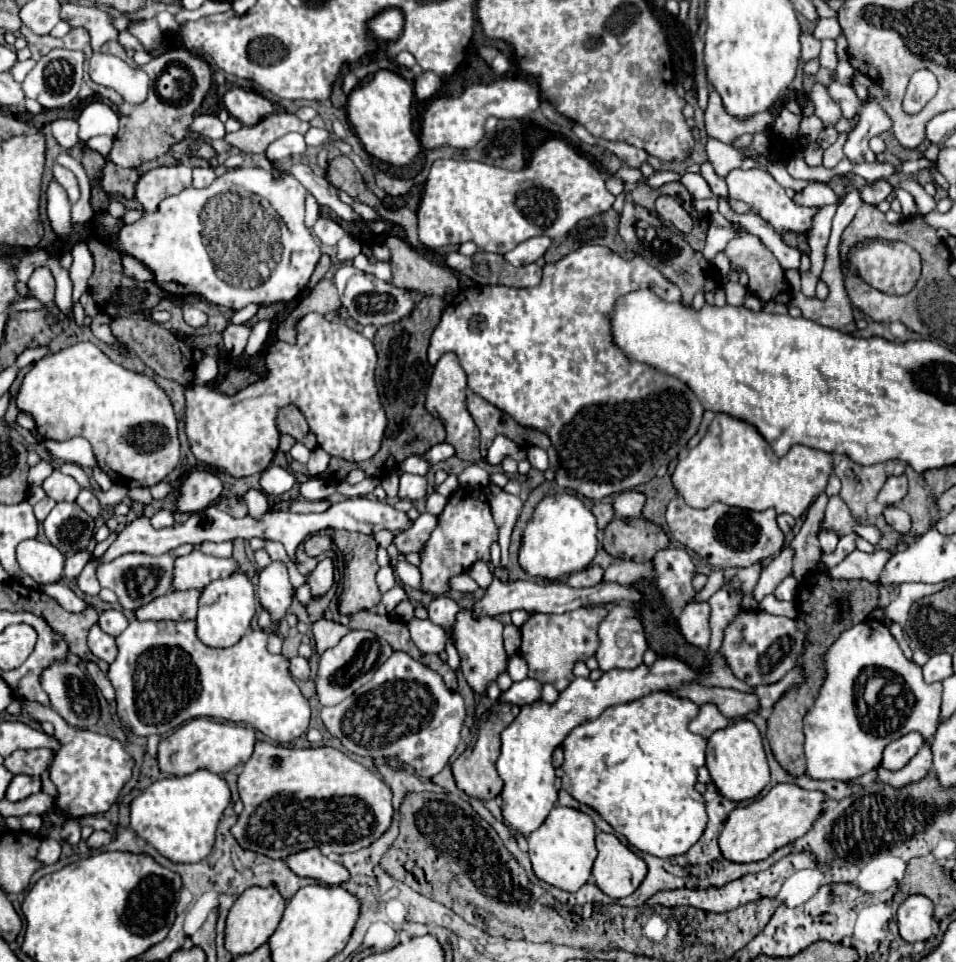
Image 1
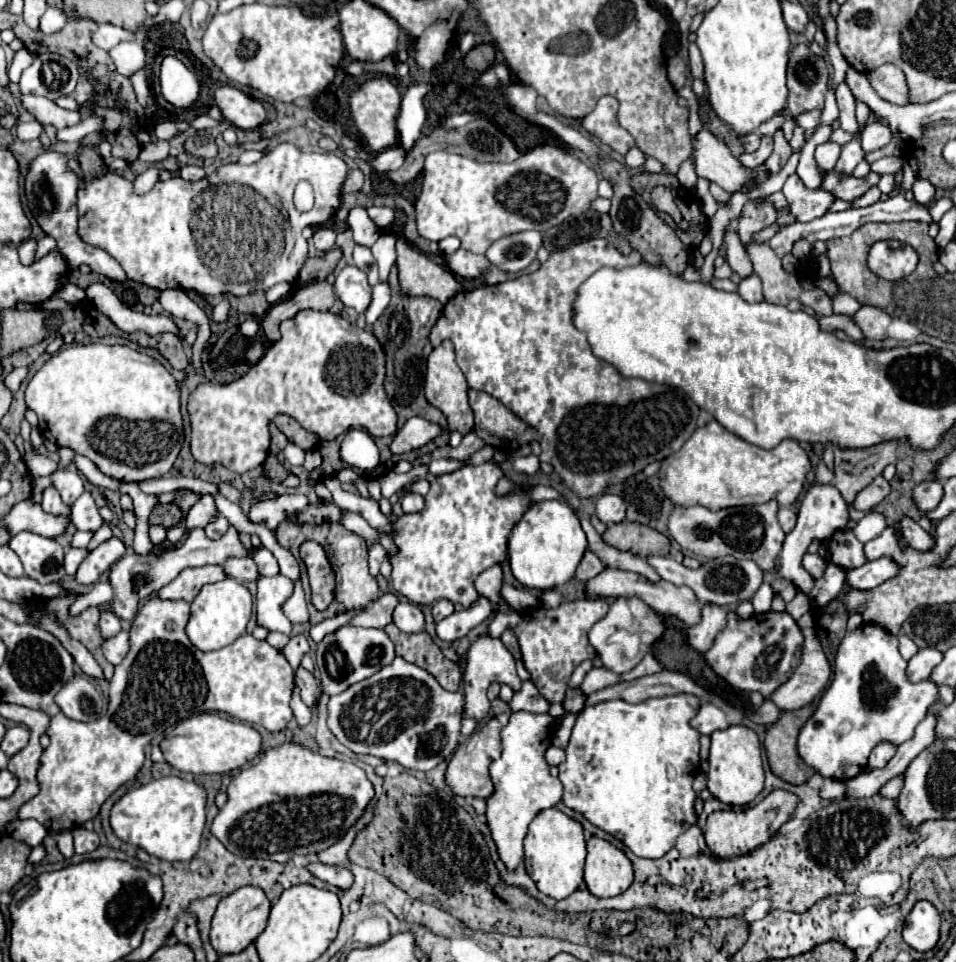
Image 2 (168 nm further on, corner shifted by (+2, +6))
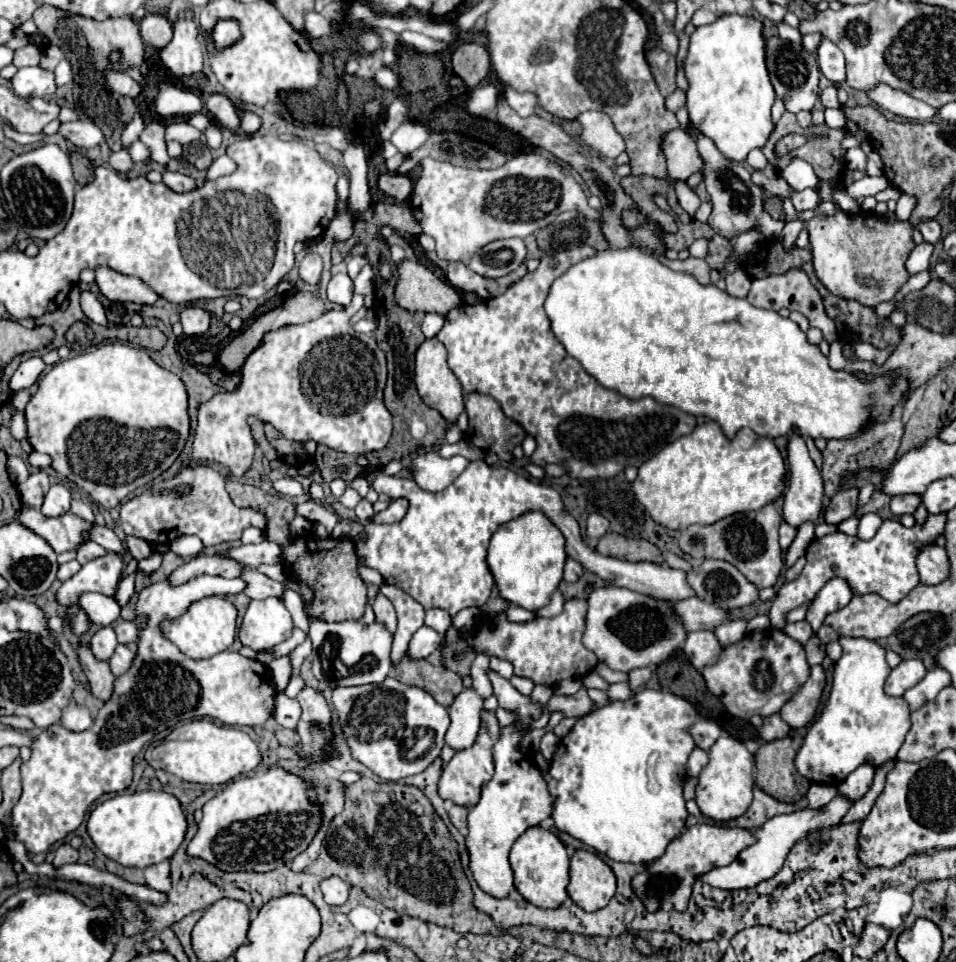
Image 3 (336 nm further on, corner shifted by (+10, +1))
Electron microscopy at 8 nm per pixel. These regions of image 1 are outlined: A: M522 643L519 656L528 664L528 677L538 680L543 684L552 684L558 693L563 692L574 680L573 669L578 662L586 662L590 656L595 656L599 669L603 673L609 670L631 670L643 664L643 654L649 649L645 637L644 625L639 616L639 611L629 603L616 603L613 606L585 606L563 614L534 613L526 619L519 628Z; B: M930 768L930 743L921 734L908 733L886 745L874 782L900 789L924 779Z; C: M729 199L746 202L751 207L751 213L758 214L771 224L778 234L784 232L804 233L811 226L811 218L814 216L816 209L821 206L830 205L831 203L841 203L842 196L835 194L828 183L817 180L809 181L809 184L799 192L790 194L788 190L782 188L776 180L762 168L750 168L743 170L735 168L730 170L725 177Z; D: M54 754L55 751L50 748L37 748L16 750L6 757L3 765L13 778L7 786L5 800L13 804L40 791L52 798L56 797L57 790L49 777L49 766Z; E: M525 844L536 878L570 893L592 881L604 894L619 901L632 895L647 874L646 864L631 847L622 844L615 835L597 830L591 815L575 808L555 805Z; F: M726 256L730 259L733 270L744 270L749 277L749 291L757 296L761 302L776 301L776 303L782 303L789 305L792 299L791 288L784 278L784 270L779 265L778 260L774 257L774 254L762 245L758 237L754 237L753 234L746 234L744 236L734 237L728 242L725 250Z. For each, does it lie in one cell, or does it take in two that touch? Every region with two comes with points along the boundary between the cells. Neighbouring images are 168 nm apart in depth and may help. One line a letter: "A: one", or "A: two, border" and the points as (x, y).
A: two, border (610, 606), (608, 613), (601, 620), (597, 628), (598, 644), (595, 649), (595, 655)
B: two, border (926, 743), (902, 767), (894, 771), (880, 767)
C: two, border (791, 194), (790, 198), (795, 203), (817, 208)
D: two, border (13, 775), (23, 773), (35, 776), (40, 783), (41, 790)
E: two, border (598, 830), (594, 834), (596, 856), (591, 868), (590, 876), (592, 880)
F: one

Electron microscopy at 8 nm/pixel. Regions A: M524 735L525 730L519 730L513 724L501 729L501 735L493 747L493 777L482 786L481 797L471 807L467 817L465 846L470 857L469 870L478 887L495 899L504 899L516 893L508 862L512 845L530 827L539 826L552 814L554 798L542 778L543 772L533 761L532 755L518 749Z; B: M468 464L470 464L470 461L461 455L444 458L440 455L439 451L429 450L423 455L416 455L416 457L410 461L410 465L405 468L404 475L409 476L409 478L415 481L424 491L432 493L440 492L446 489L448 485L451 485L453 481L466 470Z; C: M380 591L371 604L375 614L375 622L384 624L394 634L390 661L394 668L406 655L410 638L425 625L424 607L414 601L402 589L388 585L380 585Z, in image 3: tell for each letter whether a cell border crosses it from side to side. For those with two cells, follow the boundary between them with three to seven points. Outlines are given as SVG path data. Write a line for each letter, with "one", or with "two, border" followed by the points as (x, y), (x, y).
A: one
B: one
C: two, border (379, 592), (390, 601), (395, 611), (396, 628), (394, 633)

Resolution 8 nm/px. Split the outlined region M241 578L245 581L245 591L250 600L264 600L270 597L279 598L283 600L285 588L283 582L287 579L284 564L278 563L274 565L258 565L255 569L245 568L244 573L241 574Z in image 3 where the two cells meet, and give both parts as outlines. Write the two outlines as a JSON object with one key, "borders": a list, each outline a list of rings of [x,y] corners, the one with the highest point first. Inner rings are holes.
{"borders":[[[[278,563],[274,565],[258,565],[255,567],[263,575],[274,581],[284,582],[287,579],[284,564]]],[[[245,568],[241,578],[245,581],[245,591],[250,600],[264,600],[270,597],[283,600],[285,588],[283,582],[274,581],[260,573],[260,571],[251,568]]]]}

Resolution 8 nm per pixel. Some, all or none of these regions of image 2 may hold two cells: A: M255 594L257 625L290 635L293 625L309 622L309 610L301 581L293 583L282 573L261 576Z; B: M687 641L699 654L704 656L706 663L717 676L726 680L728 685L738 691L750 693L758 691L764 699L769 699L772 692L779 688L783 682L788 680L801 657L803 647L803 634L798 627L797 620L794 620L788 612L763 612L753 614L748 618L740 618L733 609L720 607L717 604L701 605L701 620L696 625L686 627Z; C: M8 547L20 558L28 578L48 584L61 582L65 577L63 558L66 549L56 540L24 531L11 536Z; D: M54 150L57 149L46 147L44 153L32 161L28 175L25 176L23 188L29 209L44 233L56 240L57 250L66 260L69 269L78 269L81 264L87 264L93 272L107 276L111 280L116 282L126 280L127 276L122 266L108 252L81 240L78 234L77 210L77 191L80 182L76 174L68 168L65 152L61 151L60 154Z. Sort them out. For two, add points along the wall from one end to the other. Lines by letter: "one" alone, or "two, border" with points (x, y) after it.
A: two, border (295, 583), (292, 593), (282, 605), (283, 614), (293, 624)
B: two, border (728, 609), (726, 611), (726, 623), (703, 655)
C: one
D: one

